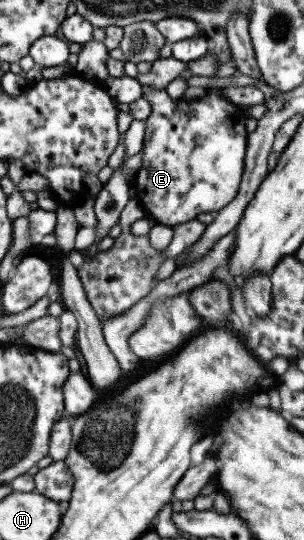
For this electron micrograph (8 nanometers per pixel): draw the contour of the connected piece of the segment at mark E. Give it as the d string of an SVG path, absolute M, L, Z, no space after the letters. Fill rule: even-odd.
M141 84L141 97L151 104L151 111L143 121L141 166L134 173L131 184L144 214L153 216L157 223L168 227L193 220L201 212L214 215L235 197L241 181L248 136L244 127L244 110L232 104L222 92L215 93L208 89L203 96L193 100L173 100L165 89Z

